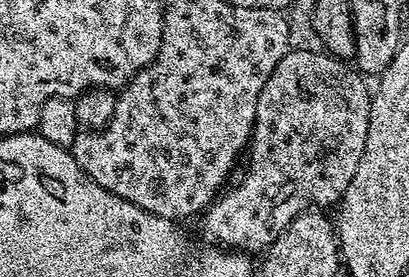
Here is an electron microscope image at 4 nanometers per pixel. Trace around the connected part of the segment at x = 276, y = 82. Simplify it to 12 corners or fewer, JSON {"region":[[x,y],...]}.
{"region":[[292,48],[261,87],[247,170],[201,214],[266,250],[338,206],[369,135],[354,64]]}

